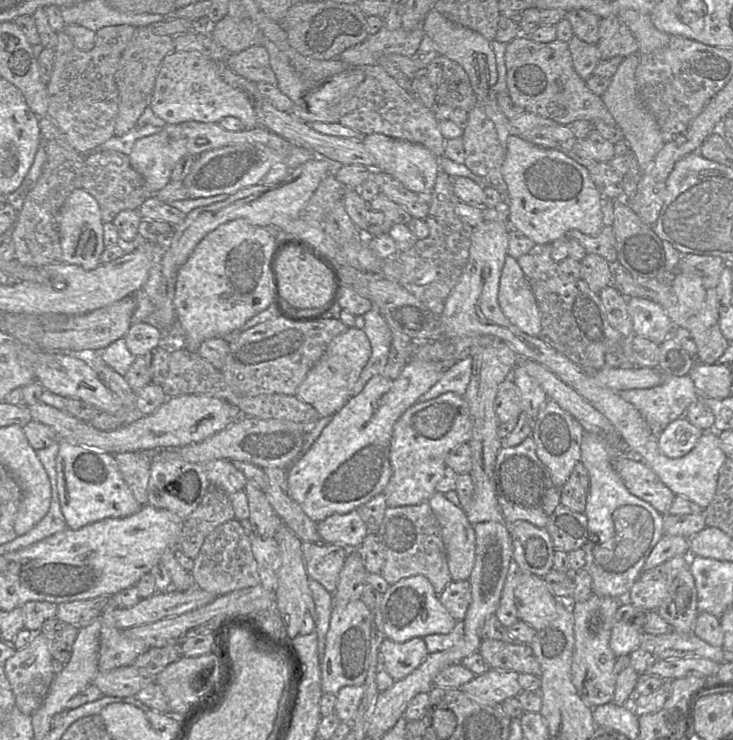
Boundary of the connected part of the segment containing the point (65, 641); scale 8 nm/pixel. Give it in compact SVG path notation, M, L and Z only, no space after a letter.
M55 617L44 622L38 632L47 640L53 659L63 664L68 663L78 629Z

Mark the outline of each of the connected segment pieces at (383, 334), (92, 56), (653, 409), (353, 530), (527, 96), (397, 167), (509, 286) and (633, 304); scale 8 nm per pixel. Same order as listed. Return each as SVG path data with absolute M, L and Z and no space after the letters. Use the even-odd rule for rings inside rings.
M372 308L363 314L363 318L362 330L370 342L371 355L351 390L351 397L359 394L371 377L381 374L387 363L392 340L391 329L377 310Z
M130 25L102 27L95 32L95 45L89 51L78 49L65 29L57 33L54 65L47 84L47 116L63 132L69 144L82 154L91 154L115 135L118 114L115 75L135 28Z
M663 374L663 378L663 382L657 387L619 392L626 401L638 409L656 435L659 435L669 423L684 416L688 406L701 396L689 374L685 376Z
M356 509L345 514L333 514L317 522L317 531L322 543L348 549L358 548L370 533Z
M519 35L506 43L505 64L507 93L515 104L526 112L549 118L560 125L577 120L604 121L616 126L605 107L602 97L592 93L574 70L568 43L561 40L535 42L528 36Z
M383 134L365 135L364 147L376 158L381 171L397 179L405 188L418 193L431 193L440 171L440 161L433 152L421 144L392 138Z
M510 255L501 272L498 302L513 325L529 336L539 337L542 329L540 310L517 259Z
M629 298L628 308L634 335L642 336L658 345L672 335L674 325L658 303L647 298Z

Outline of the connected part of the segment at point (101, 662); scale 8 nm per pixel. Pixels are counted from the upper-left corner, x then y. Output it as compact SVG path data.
M109 599L107 606L100 614L98 668L101 671L130 666L140 654L150 649L145 642L127 637L124 634L125 629L119 629L114 625L115 609L121 608Z

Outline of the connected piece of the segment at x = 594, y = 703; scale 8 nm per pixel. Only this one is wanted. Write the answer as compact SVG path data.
M592 594L584 602L574 604L571 604L570 600L567 600L567 602L569 602L574 616L575 645L571 665L571 678L581 700L593 709L599 705L609 703L613 699L616 683L615 664L617 657L609 646L609 640L614 616L622 600Z

